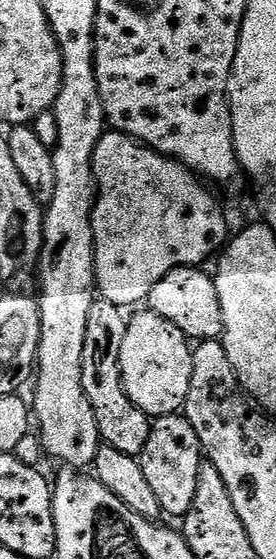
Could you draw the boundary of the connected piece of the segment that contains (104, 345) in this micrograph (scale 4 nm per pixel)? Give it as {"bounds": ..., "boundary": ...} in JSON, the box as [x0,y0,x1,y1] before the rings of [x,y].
{"bounds":[83,299,151,458],"boundary":[[[104,299],[94,300],[91,312],[87,314],[87,339],[83,339],[83,391],[91,403],[91,411],[95,411],[102,442],[125,455],[140,458],[143,447],[147,447],[147,435],[151,435],[151,419],[142,409],[135,407],[135,403],[131,403],[123,387],[119,355],[123,351],[123,339],[128,326],[127,313],[122,306]]]}

